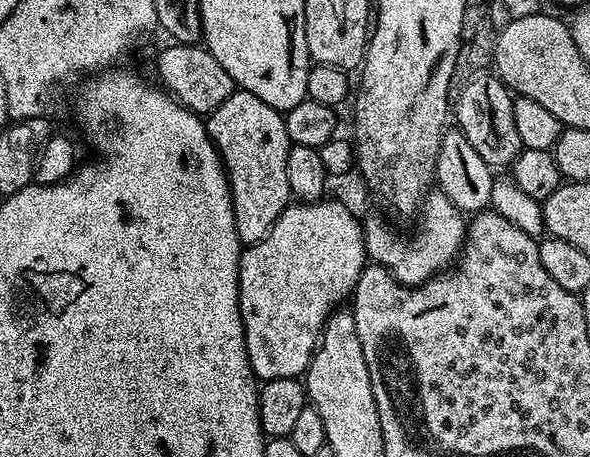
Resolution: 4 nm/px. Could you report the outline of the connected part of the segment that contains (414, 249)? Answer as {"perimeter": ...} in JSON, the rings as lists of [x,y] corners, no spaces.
{"perimeter":[[[437,188],[431,189],[422,201],[417,222],[418,231],[411,238],[397,234],[378,214],[370,214],[362,222],[367,259],[375,266],[383,266],[406,286],[420,286],[435,274],[443,273],[459,257],[466,241],[468,222],[463,211],[458,210],[456,204],[452,204],[452,200],[448,200],[448,196]]]}

